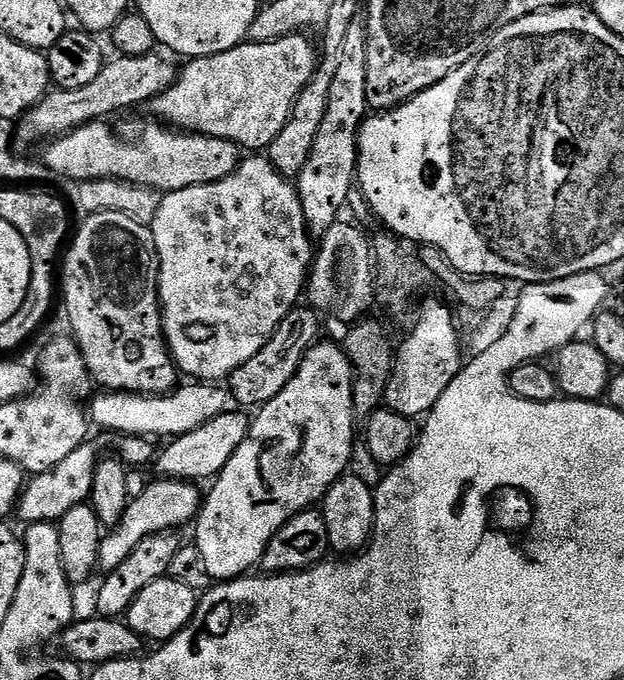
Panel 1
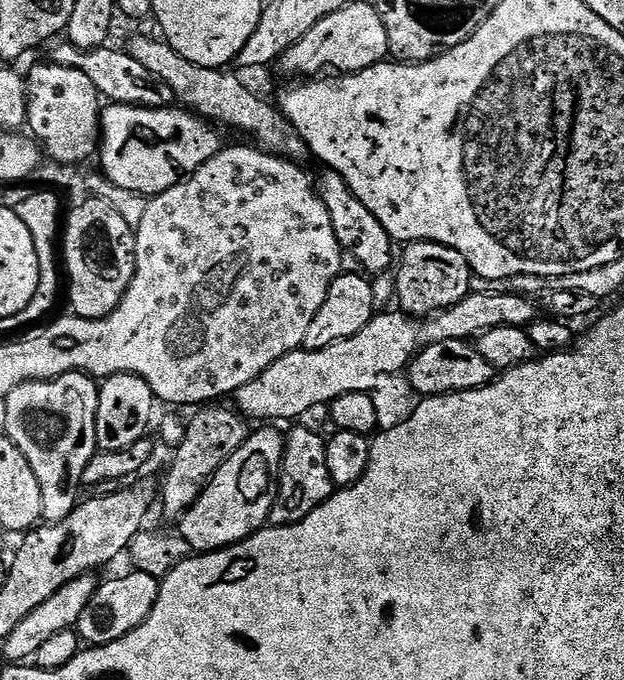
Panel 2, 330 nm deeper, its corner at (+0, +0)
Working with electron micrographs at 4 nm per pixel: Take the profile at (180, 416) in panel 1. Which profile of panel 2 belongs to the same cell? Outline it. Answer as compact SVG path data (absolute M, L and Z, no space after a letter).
M477 290L469 291L468 295L462 297L457 304L450 306L449 308L443 308L442 311L437 312L427 318L410 317L399 310L384 310L379 314L373 315L372 320L369 324L362 330L358 330L358 334L354 334L354 338L346 338L345 340L339 340L334 342L330 346L325 348L310 348L307 350L297 350L286 354L282 358L278 358L278 362L274 362L266 370L262 370L262 374L258 374L258 378L254 378L250 382L246 382L246 386L242 386L236 393L234 393L234 401L236 400L235 407L239 410L240 414L246 417L249 421L255 422L255 420L260 420L256 422L280 422L276 420L292 420L288 422L296 422L299 416L304 416L307 414L311 408L316 408L319 404L324 404L324 406L331 405L332 401L337 400L342 394L354 394L355 392L367 392L370 393L372 387L383 375L394 375L396 373L403 373L405 369L409 367L409 363L414 356L421 349L426 348L430 344L438 342L451 342L454 339L471 341L473 338L479 338L483 332L486 330L494 330L498 326L518 326L522 329L527 329L528 325L534 323L538 318L538 304L535 299L529 298L527 296L519 296L511 292L510 294L498 294L497 292L491 290L485 290L485 292L476 292Z

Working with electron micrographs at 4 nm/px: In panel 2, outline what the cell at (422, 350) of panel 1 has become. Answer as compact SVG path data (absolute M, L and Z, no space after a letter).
M425 240L409 243L405 248L408 249L401 260L399 257L398 267L395 269L399 311L410 317L427 318L443 308L454 306L462 297L468 295L473 287L474 277L466 258L462 258L458 250L450 250L450 246Z

